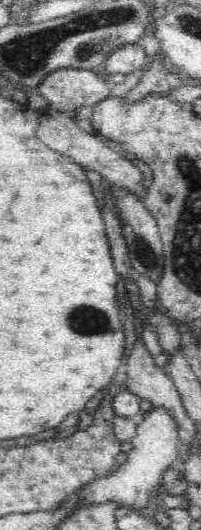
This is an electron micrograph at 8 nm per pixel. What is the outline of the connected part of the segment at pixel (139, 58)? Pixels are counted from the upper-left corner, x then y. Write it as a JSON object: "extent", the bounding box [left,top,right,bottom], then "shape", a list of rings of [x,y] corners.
{"extent":[105,43,148,76],"shape":[[[126,43],[114,53],[106,57],[105,67],[110,74],[123,74],[124,76],[142,70],[147,64],[148,57],[144,48],[138,43]]]}

